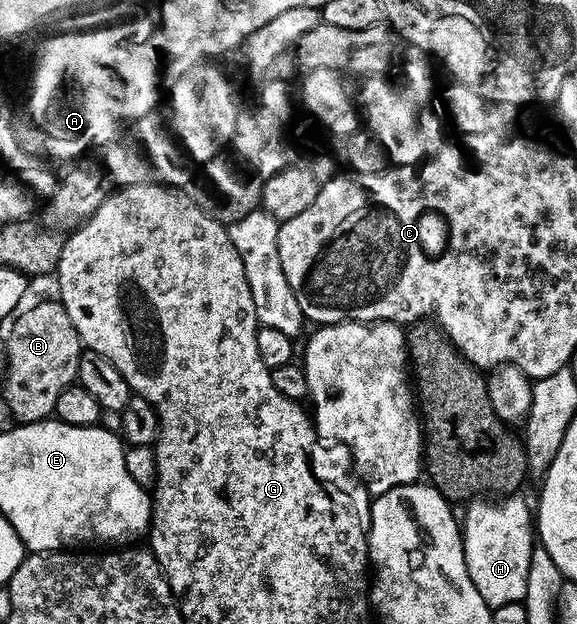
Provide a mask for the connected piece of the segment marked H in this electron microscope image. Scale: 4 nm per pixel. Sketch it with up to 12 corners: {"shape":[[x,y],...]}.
{"shape":[[517,492],[467,503],[466,568],[487,606],[523,602],[534,514]]}

